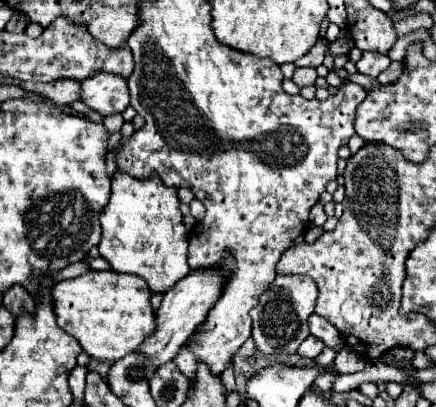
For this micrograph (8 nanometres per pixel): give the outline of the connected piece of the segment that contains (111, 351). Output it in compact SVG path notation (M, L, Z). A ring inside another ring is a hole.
M88 271L74 279L58 281L52 287L52 305L56 311L56 323L78 339L82 349L98 361L118 361L124 355L138 349L138 345L154 331L154 311L150 307L150 289L138 275L122 275L116 271Z

